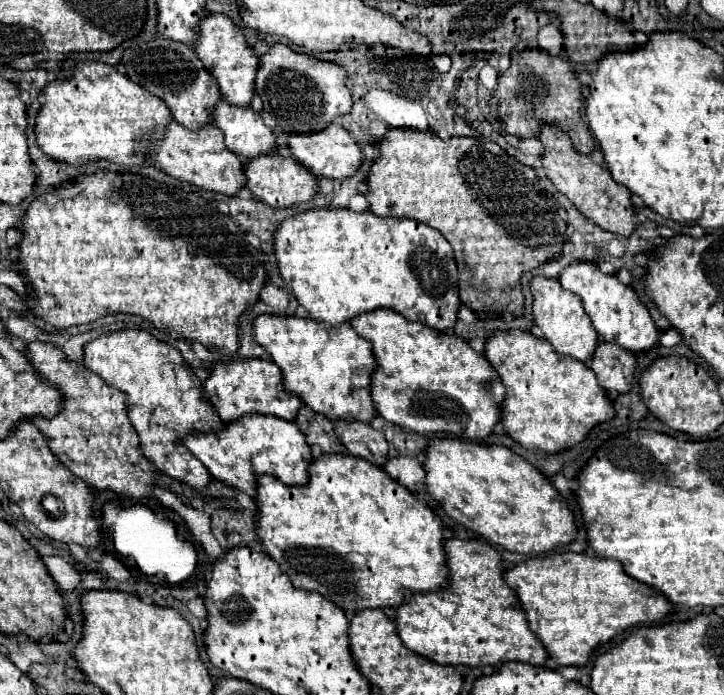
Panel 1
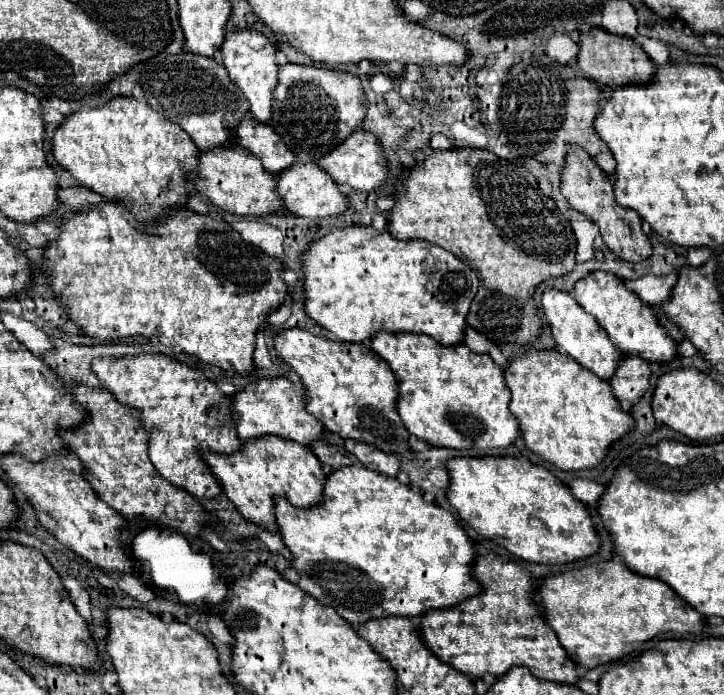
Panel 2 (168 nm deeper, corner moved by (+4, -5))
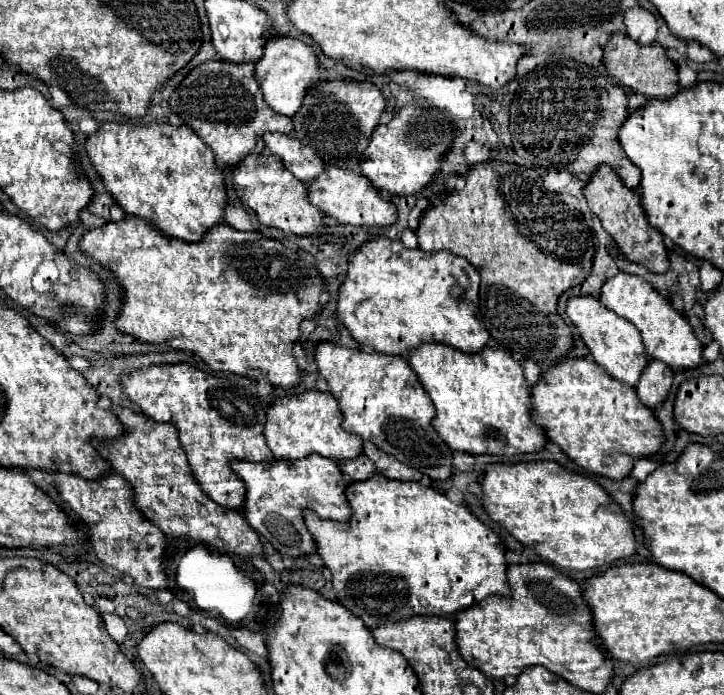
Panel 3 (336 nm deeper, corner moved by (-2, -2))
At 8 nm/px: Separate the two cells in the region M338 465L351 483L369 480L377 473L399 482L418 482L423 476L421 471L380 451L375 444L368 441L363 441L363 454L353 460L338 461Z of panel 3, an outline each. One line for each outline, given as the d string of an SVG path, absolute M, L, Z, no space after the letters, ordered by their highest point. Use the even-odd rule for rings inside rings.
M363 441L363 453L368 456L377 468L377 473L386 476L389 480L399 482L418 482L423 474L417 469L411 468L386 452L380 451L372 442Z
M364 453L353 460L338 461L338 465L351 483L369 480L374 474L377 474L376 466Z

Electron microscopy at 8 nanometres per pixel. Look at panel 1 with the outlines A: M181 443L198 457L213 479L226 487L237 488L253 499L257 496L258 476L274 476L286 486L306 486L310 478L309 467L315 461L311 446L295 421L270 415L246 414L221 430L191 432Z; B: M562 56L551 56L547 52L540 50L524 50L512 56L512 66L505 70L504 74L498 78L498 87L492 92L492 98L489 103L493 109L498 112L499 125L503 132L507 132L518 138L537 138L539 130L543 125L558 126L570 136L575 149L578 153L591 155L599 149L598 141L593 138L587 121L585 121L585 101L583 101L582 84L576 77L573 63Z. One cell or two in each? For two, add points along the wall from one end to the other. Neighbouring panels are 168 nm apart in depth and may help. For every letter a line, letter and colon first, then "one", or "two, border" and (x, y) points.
A: one
B: one

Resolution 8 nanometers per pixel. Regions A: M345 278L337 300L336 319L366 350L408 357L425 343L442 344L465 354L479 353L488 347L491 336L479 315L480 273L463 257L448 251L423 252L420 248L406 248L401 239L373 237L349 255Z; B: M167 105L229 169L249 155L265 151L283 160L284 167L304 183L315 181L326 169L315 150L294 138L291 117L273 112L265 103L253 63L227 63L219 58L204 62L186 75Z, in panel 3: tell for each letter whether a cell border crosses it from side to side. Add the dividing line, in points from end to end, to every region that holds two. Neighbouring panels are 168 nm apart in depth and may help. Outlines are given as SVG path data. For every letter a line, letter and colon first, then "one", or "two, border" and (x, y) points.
A: one
B: two, border (292, 136), (277, 131), (267, 133), (262, 138), (265, 150)

